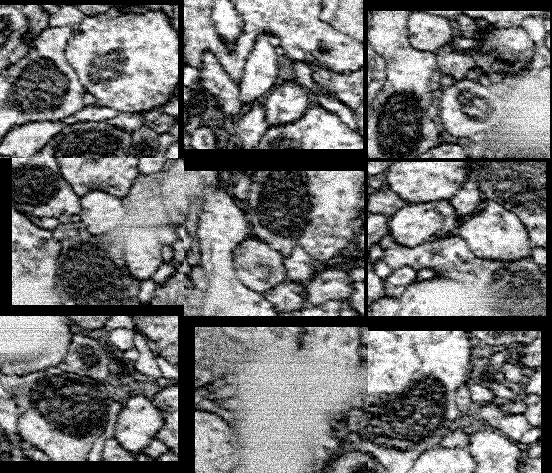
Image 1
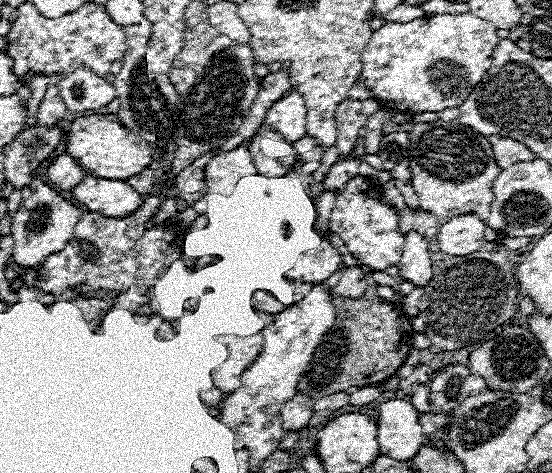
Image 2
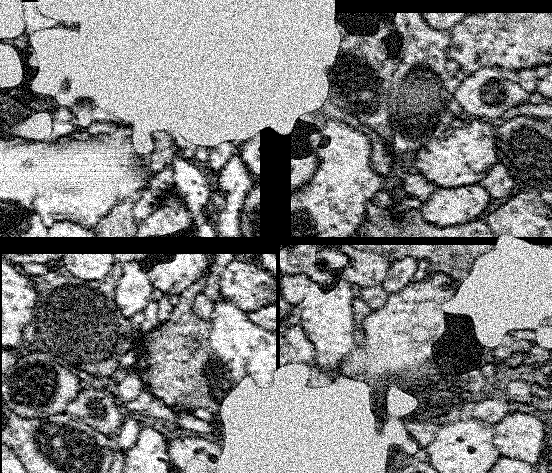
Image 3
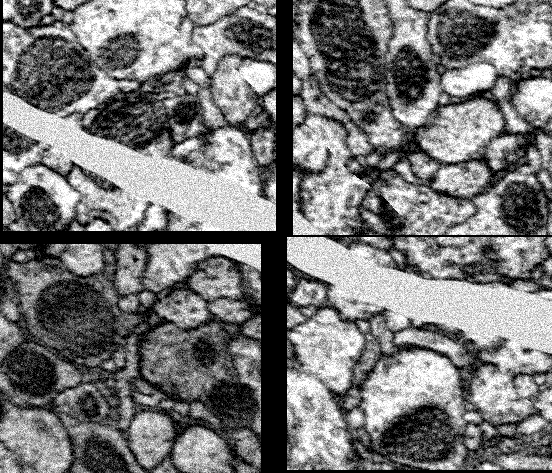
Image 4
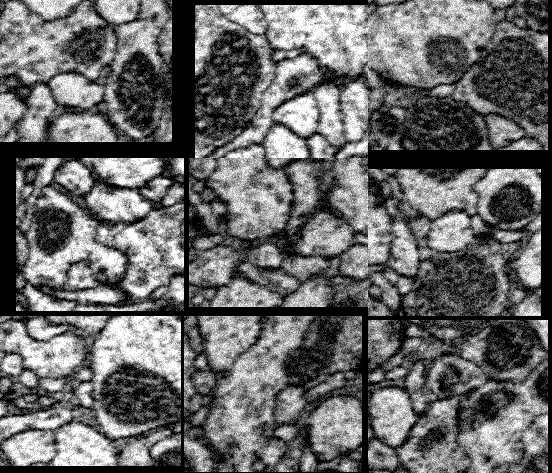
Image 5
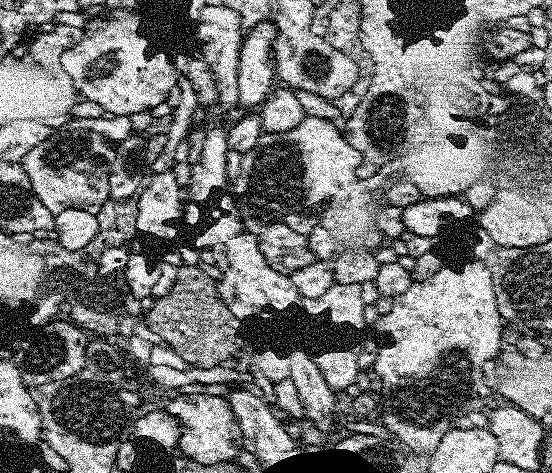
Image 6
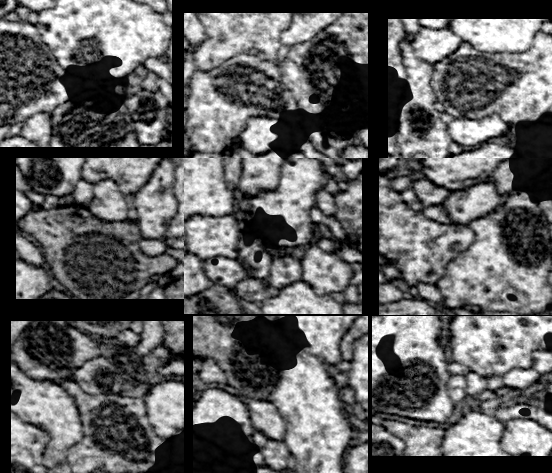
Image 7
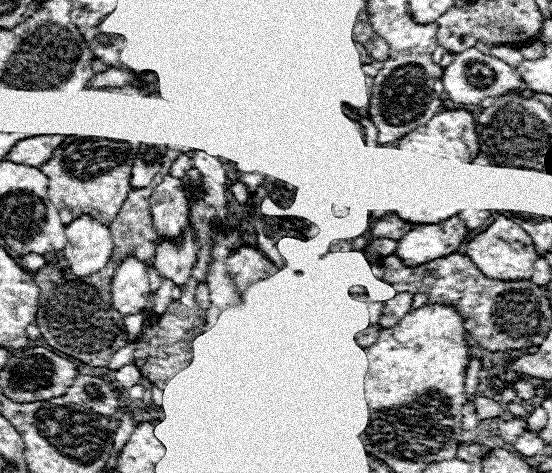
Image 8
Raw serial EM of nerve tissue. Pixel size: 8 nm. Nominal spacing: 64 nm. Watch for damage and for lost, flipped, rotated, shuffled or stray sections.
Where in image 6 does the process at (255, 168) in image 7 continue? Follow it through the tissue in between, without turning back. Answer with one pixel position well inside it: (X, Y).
(281, 112)

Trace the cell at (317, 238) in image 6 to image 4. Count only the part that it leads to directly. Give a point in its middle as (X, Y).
(309, 293)

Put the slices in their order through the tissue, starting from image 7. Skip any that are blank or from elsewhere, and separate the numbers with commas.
7, 4, 5, 2, 3, 8, 1, 6

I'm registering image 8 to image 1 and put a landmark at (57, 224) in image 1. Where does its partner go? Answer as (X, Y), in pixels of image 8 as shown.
(43, 265)

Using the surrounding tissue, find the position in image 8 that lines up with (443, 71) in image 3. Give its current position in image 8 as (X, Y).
(428, 63)

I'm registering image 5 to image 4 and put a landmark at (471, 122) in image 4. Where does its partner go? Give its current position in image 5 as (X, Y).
(75, 133)

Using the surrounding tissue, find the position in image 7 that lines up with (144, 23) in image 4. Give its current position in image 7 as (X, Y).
(108, 25)

